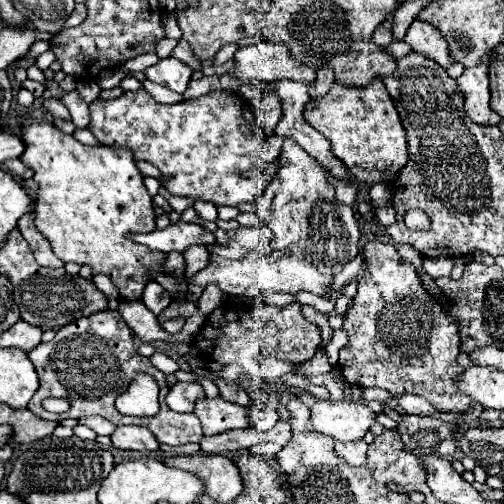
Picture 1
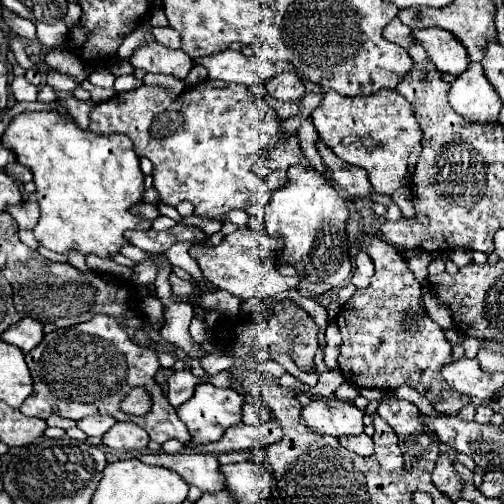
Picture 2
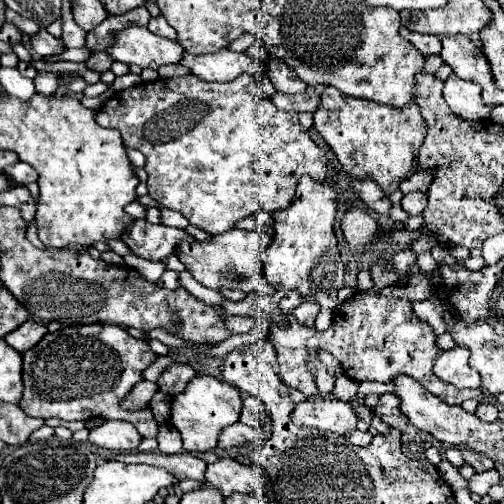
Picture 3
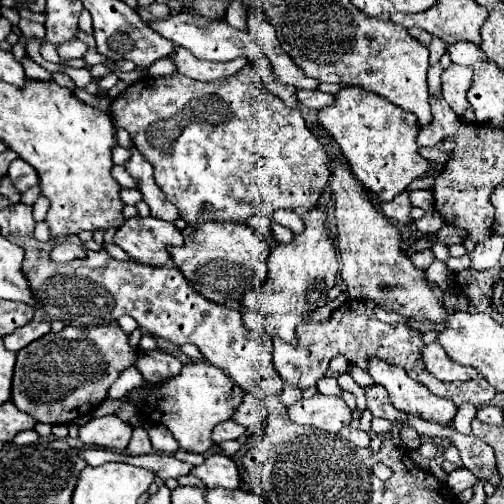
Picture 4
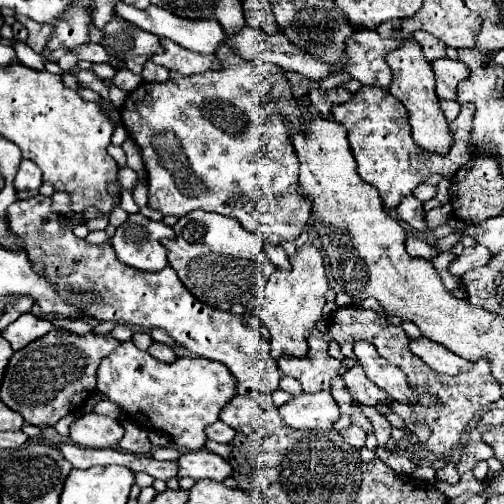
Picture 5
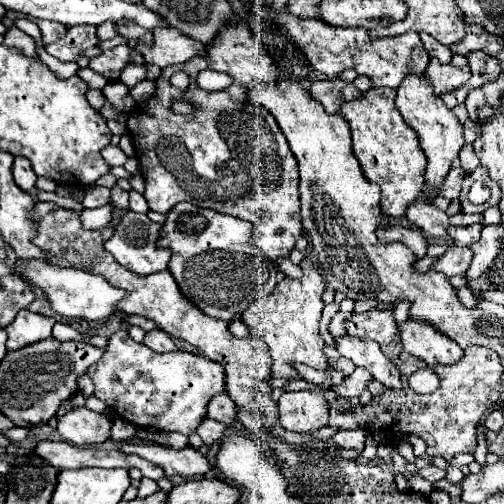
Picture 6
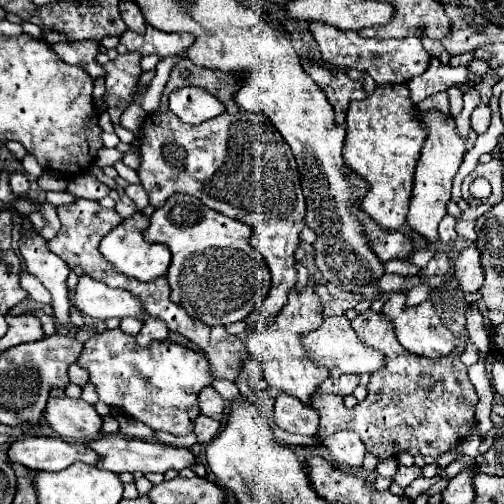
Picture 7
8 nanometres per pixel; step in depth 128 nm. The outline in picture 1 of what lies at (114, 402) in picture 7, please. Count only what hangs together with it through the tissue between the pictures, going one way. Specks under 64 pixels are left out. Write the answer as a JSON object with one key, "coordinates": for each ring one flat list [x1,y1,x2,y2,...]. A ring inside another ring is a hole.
{"coordinates":[[204,398,196,402,194,414,200,418,202,422,202,430,204,436,214,436,214,434,222,434,226,430,234,430,234,428,248,428,248,414,246,408,226,402,224,398]]}

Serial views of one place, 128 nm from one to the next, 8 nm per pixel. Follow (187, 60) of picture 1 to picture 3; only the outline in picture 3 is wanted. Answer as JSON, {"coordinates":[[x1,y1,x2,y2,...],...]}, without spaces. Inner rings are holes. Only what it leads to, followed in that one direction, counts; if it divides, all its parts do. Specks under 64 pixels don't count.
{"coordinates":[[164,16,150,18,150,22,148,22,148,30,150,30,152,34,158,34,158,36,162,36,162,38,176,40,176,32,170,28,170,24,164,20]]}

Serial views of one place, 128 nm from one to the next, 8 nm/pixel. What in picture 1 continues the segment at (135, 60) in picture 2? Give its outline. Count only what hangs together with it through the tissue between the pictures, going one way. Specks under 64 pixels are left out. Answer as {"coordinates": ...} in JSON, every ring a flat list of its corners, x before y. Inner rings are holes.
{"coordinates":[[170,56,166,60,160,60,156,66,150,66,146,70,146,76,148,80,162,84,174,92,184,92,188,88,192,70,184,62]]}

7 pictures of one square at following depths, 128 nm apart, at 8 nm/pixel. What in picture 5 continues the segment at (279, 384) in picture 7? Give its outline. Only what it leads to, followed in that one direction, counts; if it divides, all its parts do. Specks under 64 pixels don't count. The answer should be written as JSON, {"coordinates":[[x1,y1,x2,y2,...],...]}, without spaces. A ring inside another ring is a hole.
{"coordinates":[[306,242,296,250,294,256,290,256,290,270,276,270,262,296,256,296,248,306,252,306,252,314,262,320,262,324,270,330,272,340,272,356,278,360,284,352,302,358,308,352,308,342,306,334,314,328,314,324,322,316,322,308,326,304,326,292,328,292,328,278,326,278,326,268,324,268,324,256,320,250,312,244]]}

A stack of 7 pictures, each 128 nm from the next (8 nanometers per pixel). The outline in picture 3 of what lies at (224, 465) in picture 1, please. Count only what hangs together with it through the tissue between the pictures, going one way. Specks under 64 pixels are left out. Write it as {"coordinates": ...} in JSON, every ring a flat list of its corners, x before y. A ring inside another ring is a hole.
{"coordinates":[[130,452,130,454,118,454,112,456,112,460,122,460,122,462,132,462,132,464,150,464,150,466,162,466,166,468,170,474,174,474,178,480,184,478,192,478,198,480,202,484,206,484,204,472,206,472,206,462,192,456,192,454,160,454,160,452,152,452,152,454,144,454,144,452]]}

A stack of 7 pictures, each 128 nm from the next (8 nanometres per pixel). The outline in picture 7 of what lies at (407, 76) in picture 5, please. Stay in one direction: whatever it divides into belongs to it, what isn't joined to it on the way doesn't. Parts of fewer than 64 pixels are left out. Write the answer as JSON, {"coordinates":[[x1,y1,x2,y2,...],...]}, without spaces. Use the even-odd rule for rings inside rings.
{"coordinates":[[416,108,418,120,428,128,428,136,422,146,422,154,416,166,416,176,414,176,414,190,412,190,412,200,410,200,410,212,408,212,408,224,412,230,422,234,430,244,438,240,438,224,446,214,446,202,450,200,450,188,454,174,460,168,460,162,464,158,464,138,456,132,456,122,452,114,428,110,422,112]]}

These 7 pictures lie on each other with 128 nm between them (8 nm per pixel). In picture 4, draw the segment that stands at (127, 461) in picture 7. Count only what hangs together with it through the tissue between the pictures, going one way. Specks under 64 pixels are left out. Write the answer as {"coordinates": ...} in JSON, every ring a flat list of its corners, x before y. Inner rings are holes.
{"coordinates":[[208,454,202,466,196,466,190,474,198,476,208,488,238,488,240,474,232,458,224,454]]}

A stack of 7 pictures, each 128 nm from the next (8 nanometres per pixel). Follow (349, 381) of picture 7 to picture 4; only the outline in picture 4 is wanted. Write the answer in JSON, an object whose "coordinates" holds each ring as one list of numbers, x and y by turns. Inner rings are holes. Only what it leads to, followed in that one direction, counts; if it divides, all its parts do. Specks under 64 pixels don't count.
{"coordinates":[[380,384,366,388,366,400,368,400,368,408,372,410,374,416,386,418,390,422,404,422,406,424,406,414,394,408,394,404,388,400,386,390]]}

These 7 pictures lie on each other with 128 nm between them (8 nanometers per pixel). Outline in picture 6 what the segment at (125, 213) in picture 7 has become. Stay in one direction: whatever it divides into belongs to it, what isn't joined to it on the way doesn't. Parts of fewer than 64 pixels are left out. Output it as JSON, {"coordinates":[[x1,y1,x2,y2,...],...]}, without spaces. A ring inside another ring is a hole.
{"coordinates":[[116,186,114,190,112,190,112,202,114,202,114,206,116,206,116,214,120,212,120,210,126,210,128,208,128,194,120,188,120,186]]}

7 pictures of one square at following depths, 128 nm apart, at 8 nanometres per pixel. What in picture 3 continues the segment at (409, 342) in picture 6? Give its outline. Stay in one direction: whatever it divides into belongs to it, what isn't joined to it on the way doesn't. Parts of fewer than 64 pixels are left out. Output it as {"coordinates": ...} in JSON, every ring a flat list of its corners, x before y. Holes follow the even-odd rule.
{"coordinates":[[468,348,444,350,434,362,434,374,448,384,458,388,480,388,480,374,468,366]]}

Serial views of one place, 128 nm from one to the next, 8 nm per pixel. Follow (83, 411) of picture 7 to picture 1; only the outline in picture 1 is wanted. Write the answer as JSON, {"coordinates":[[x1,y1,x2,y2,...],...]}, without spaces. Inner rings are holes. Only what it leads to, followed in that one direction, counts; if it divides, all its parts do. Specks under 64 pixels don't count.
{"coordinates":[[118,426,112,434,112,444,120,450,136,450,136,452,156,452,160,450,160,442,148,428,142,426]]}

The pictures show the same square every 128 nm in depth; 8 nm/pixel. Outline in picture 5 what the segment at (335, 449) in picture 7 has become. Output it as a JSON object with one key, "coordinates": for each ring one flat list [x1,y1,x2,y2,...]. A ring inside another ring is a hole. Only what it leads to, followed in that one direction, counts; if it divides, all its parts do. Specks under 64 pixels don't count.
{"coordinates":[[350,426,346,430,342,430,342,438,352,444,354,448,364,448,364,442,366,442,366,432,358,426]]}

